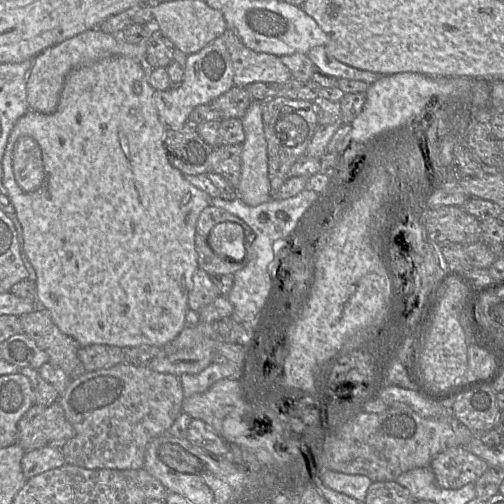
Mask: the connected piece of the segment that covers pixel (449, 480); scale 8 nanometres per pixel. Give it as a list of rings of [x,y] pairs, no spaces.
[[[457,446],[439,453],[430,467],[439,487],[455,490],[475,483],[489,466],[475,454]]]

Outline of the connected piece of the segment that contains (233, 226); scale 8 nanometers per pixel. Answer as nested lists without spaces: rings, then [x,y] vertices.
[[[235,222],[217,224],[210,232],[208,243],[215,254],[222,258],[242,262],[247,255],[244,228]]]

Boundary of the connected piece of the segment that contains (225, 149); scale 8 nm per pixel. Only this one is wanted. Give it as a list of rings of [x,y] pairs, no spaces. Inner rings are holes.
[[[219,145],[210,156],[211,171],[224,177],[238,189],[241,176],[242,145]]]

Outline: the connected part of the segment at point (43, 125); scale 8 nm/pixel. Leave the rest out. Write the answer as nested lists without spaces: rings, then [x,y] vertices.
[[[123,56],[73,69],[65,78],[55,112],[43,114],[29,110],[19,118],[8,137],[2,159],[2,184],[8,191],[22,228],[24,253],[36,272],[38,308],[47,309],[60,331],[76,340],[80,347],[106,344],[132,348],[145,344],[163,348],[177,338],[190,319],[188,297],[193,287],[193,274],[199,269],[195,248],[196,224],[202,210],[212,204],[212,198],[189,183],[183,173],[171,165],[165,148],[167,128],[154,106],[155,90],[147,76],[148,70],[143,62]]]

